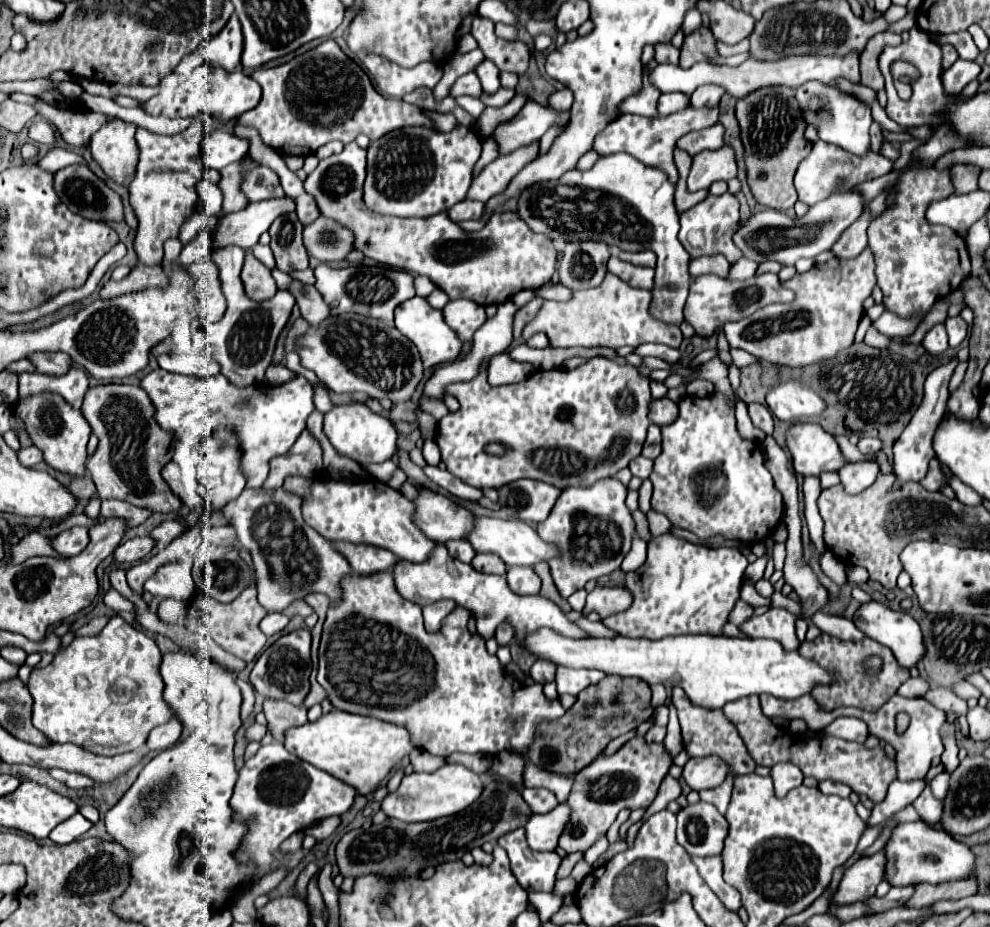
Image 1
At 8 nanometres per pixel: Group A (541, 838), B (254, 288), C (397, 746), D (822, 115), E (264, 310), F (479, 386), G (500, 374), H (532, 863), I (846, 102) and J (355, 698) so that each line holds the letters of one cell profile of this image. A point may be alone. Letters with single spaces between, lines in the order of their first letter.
A
B
C
D I
E
F
G
H
J

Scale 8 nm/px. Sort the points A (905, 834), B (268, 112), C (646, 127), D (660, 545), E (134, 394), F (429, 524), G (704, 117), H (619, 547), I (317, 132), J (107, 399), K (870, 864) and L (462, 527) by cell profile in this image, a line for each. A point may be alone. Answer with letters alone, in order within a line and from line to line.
A
B I
C G
D
E J
F L
H
K

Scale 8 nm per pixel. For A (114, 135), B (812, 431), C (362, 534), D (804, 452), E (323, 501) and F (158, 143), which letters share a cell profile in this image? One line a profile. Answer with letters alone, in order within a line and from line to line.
A
B D
C E
F

